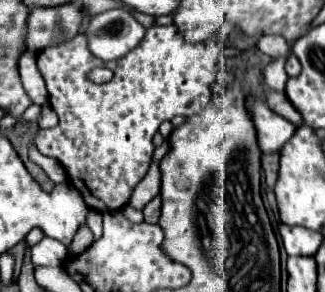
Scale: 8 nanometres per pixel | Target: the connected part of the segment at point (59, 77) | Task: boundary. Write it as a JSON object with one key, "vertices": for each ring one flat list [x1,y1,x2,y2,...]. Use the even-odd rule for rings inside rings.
{"vertices":[[227,21,221,23,219,33,209,38,209,41,191,45,183,37,175,25,153,25,147,29,141,45,137,45,129,55,119,61,103,63,101,59,93,57,87,49,85,35,77,35,63,45,47,47,37,55,37,67,45,79,49,91,49,105,59,117,59,123,51,129,43,129,35,135,37,149,55,161,61,163,69,181,77,187,83,195,89,209,97,213,117,211,123,209,135,189,135,185,145,177,151,161,153,161,153,135,157,133,159,125,175,115,191,117,201,113,209,99,211,99,211,85,217,77,217,59,224,59,224,39,229,38,231,25],[93,67,107,67,113,71,113,79,103,85,95,85,87,79,87,73]]}

